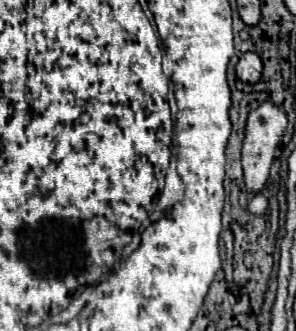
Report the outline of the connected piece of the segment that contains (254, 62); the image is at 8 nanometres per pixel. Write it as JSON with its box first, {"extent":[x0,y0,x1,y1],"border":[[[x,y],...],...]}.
{"extent":[236,53,262,83],"border":[[[244,53],[236,65],[236,75],[244,83],[256,83],[262,75],[262,61],[256,53]]]}

